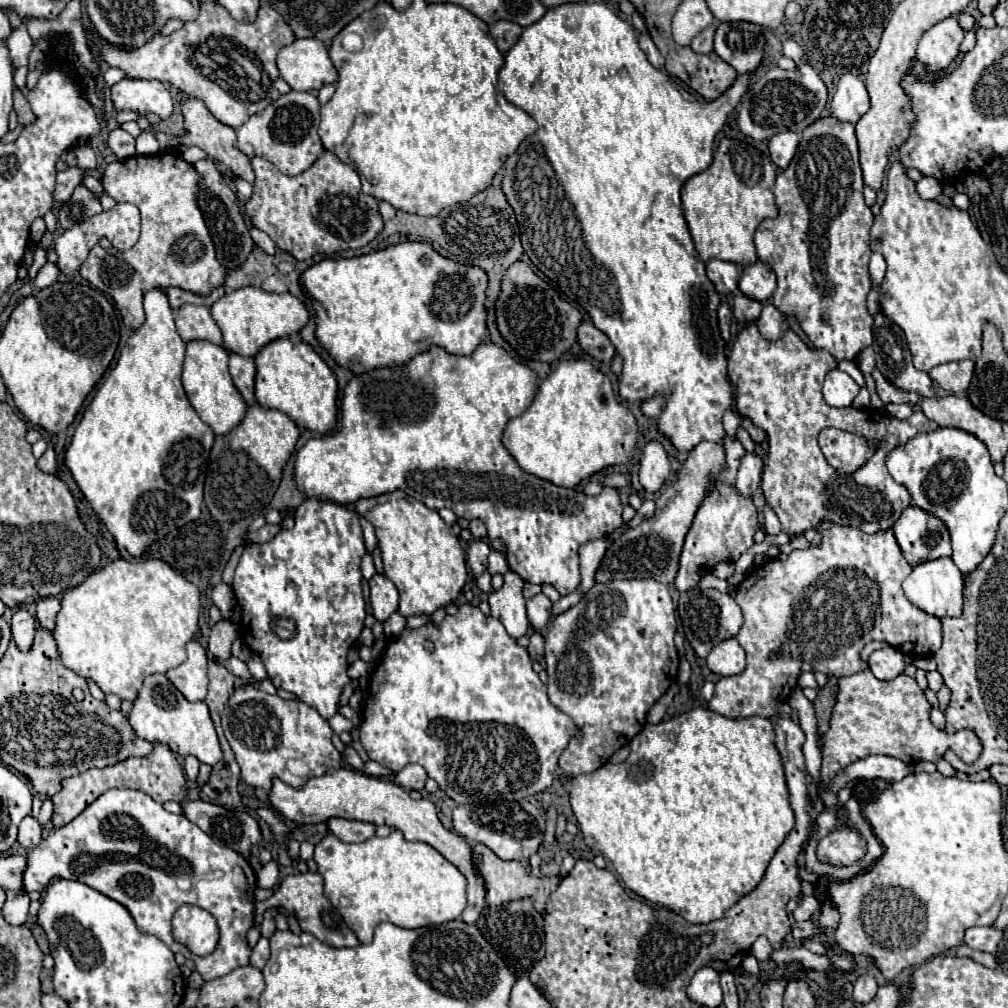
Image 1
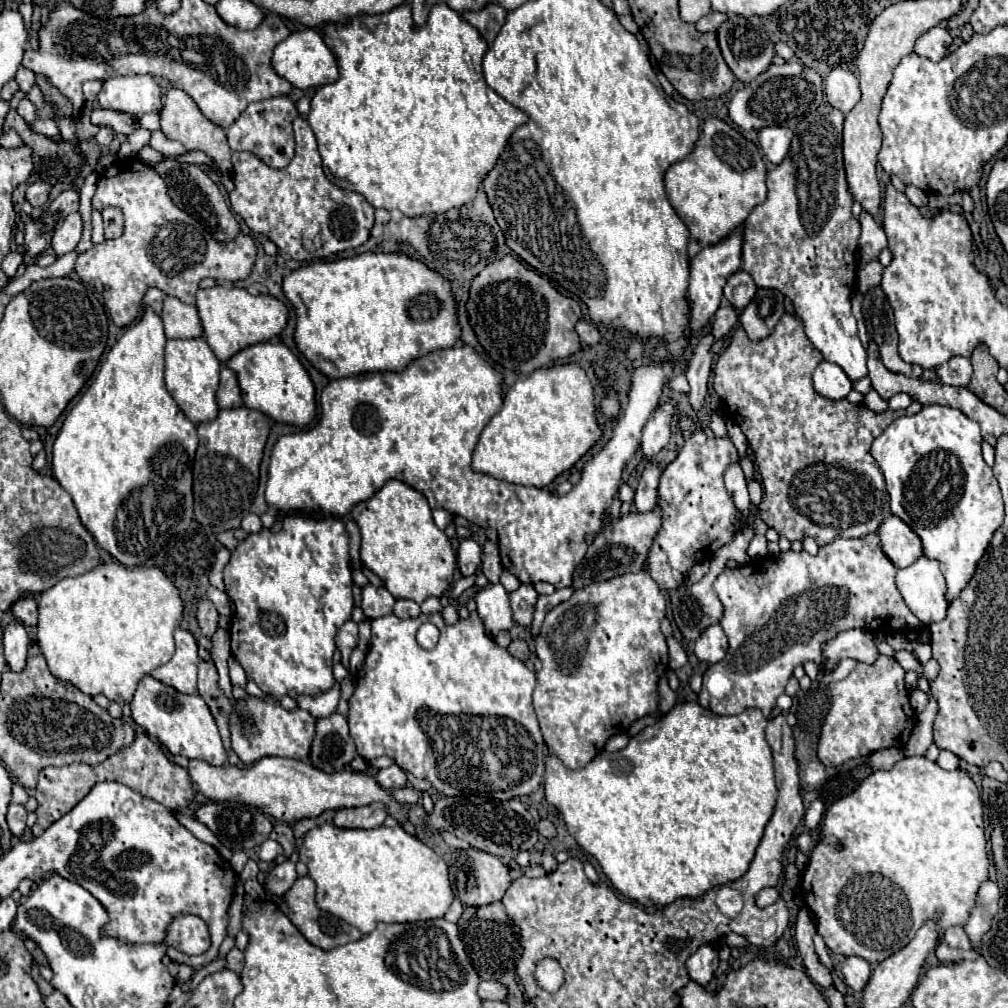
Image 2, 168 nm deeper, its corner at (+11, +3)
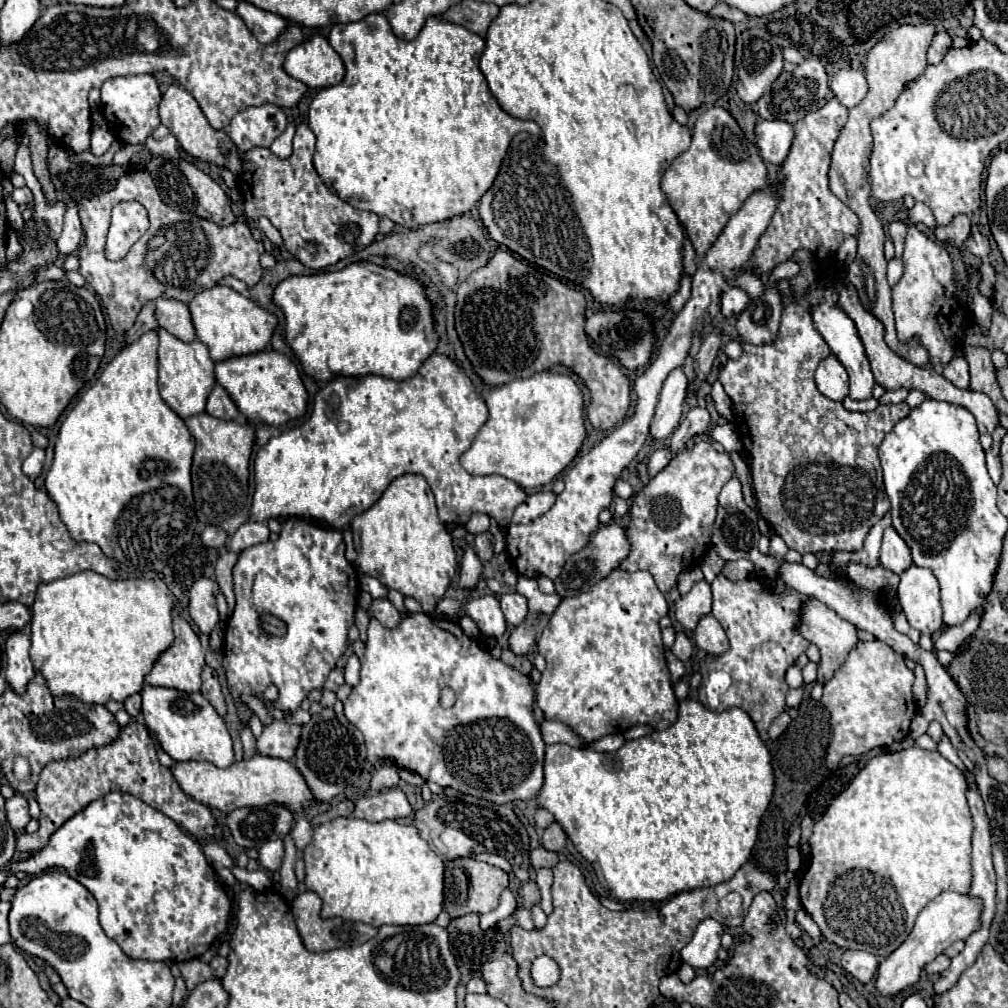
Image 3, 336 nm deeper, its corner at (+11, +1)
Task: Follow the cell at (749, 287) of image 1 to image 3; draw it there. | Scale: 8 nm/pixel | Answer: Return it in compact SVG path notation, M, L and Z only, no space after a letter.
M735 285L727 287L721 293L721 313L723 313L723 317L737 317L745 309L747 301L749 301L749 297L741 287L735 287Z

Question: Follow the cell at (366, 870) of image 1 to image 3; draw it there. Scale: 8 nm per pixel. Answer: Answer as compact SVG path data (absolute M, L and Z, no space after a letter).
M337 817L315 829L313 841L303 849L303 861L305 861L305 887L321 897L321 901L323 901L321 917L325 917L325 919L341 917L341 919L349 919L349 921L363 921L363 923L369 923L375 927L381 927L381 925L425 925L425 923L433 923L437 919L437 915L443 911L443 867L445 865L443 865L443 859L429 849L427 841L417 833L415 825L401 825L397 821L369 823L369 821L357 819L357 817Z

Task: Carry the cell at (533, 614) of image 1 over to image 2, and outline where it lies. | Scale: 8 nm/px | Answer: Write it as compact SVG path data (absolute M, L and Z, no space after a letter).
M521 585L517 591L509 593L511 609L513 609L513 619L519 625L529 627L533 621L533 607L537 601L537 591L533 585Z

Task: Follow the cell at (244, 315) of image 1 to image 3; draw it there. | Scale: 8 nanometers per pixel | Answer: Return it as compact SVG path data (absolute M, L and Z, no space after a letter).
M215 285L197 293L189 303L189 311L197 339L209 347L209 355L213 361L223 361L229 357L259 353L267 349L273 327L277 325L275 315L225 285Z

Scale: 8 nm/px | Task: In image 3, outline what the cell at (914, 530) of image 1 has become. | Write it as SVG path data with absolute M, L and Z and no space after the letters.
M887 527L883 533L883 545L881 545L881 565L887 571L901 575L907 567L911 567L911 563L913 561L911 561L909 547L893 527Z

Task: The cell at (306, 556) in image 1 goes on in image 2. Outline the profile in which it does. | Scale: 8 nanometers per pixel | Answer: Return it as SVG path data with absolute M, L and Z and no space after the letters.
M289 514L283 519L283 529L279 533L273 533L271 529L263 527L259 533L251 533L237 549L233 549L231 559L225 567L225 591L233 601L235 613L229 627L231 635L231 653L233 657L243 665L247 677L251 677L263 693L269 693L271 697L279 699L283 695L295 697L295 695L311 695L317 697L325 691L329 691L335 685L333 677L333 651L335 651L335 633L337 629L351 619L351 611L354 608L353 595L351 595L351 567L349 567L349 535L345 531L345 523L339 517L323 515L323 517L303 517L303 515Z

